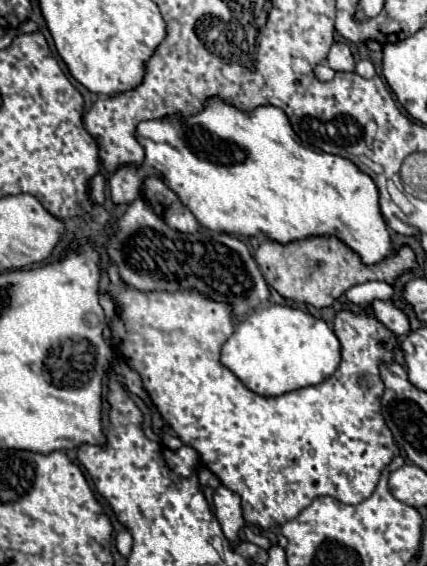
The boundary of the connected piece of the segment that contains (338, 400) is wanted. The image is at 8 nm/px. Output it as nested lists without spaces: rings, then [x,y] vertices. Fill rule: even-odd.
[[[127,288],[119,290],[117,302],[121,302],[121,312],[117,314],[119,324],[117,324],[117,320],[113,322],[113,332],[119,328],[115,332],[117,334],[115,340],[121,346],[127,364],[141,374],[145,390],[149,392],[153,404],[157,406],[159,414],[163,416],[163,420],[177,432],[177,436],[187,446],[197,450],[201,462],[221,480],[221,484],[225,488],[229,488],[229,490],[233,490],[233,492],[237,492],[241,496],[243,518],[247,522],[257,524],[261,528],[281,526],[283,522],[289,522],[291,518],[295,518],[303,510],[303,506],[309,506],[311,500],[315,500],[317,496],[333,496],[333,498],[337,498],[339,502],[345,502],[345,504],[359,504],[359,502],[363,502],[365,498],[369,498],[373,494],[385,466],[389,466],[391,460],[395,456],[399,456],[399,446],[395,444],[393,434],[387,428],[387,424],[383,420],[383,414],[381,414],[381,396],[383,396],[385,386],[383,386],[383,380],[379,376],[379,362],[393,362],[393,356],[395,356],[393,350],[395,350],[399,338],[377,320],[377,316],[373,314],[371,308],[361,310],[361,312],[353,312],[353,310],[339,310],[337,312],[337,316],[333,320],[333,332],[341,342],[341,364],[339,364],[339,368],[335,370],[335,374],[331,378],[327,378],[325,382],[321,382],[317,386],[301,388],[301,390],[295,390],[295,392],[289,392],[289,394],[283,394],[283,396],[275,396],[275,398],[265,398],[265,396],[259,396],[259,394],[251,392],[249,388],[245,388],[241,384],[241,380],[219,362],[219,350],[221,350],[223,342],[233,334],[231,310],[227,310],[227,306],[219,306],[219,302],[211,302],[209,298],[203,298],[201,294],[155,294],[155,292],[143,294],[139,290],[127,290]]]

